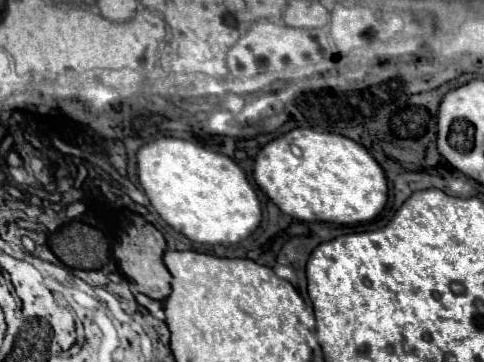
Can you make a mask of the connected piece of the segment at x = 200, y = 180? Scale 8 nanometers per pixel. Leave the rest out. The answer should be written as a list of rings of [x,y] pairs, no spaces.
[[[163,137],[137,153],[139,183],[153,209],[175,231],[203,245],[233,245],[247,239],[261,223],[261,203],[238,163],[211,147]]]

